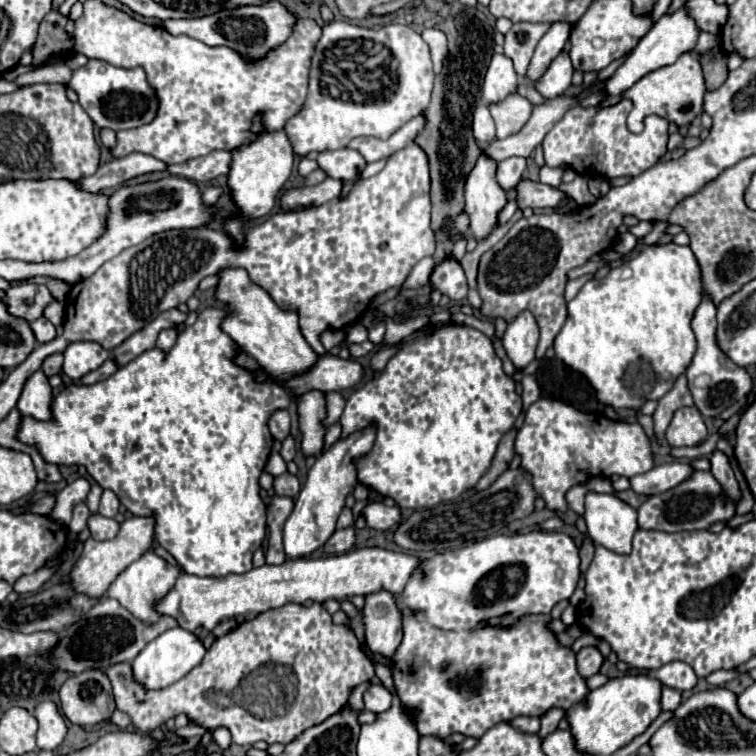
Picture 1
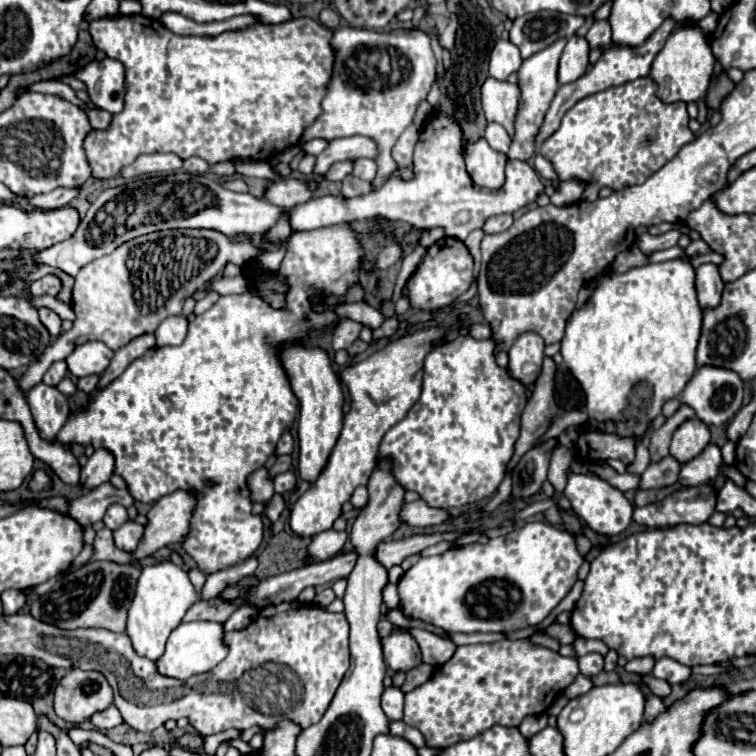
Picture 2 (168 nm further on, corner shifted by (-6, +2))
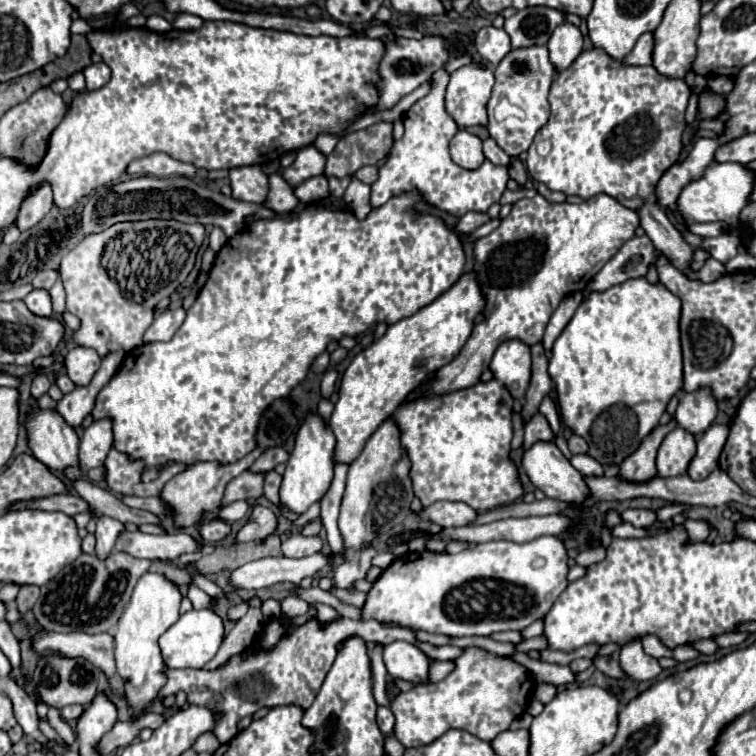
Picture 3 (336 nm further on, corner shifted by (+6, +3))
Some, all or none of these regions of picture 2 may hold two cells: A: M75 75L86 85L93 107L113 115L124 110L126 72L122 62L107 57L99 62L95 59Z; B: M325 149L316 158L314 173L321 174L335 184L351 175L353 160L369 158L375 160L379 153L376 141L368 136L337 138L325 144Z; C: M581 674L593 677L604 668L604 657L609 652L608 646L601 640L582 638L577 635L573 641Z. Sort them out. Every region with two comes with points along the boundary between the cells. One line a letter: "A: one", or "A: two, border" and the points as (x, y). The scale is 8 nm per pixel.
A: one
B: two, border (352, 161), (336, 161), (323, 175)
C: two, border (604, 656), (601, 653), (591, 651), (577, 657)

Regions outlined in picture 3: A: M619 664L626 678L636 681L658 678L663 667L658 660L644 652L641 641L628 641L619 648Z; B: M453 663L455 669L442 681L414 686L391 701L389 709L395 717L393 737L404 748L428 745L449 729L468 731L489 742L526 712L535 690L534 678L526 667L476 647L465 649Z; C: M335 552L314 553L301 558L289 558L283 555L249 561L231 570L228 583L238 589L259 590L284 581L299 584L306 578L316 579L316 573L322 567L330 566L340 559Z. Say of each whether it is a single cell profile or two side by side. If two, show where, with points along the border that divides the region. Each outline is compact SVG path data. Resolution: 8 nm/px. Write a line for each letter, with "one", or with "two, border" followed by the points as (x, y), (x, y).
A: one
B: one
C: one

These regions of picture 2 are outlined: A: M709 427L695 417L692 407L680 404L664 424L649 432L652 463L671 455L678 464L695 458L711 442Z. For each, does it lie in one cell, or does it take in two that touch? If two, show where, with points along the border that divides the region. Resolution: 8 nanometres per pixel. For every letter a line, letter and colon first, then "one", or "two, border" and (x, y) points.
A: two, border (694, 417), (688, 417), (673, 432), (668, 449), (669, 454)

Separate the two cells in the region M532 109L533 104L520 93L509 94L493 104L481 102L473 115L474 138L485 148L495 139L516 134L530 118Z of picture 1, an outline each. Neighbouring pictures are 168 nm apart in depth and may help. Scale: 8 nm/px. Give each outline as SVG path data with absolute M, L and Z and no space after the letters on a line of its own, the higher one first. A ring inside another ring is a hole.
M515 93L488 104L487 108L495 122L497 139L504 139L524 127L531 116L533 104L520 93Z
M483 102L479 103L476 111L474 111L472 131L479 146L483 148L487 147L487 145L497 139L495 122L487 108L487 105Z

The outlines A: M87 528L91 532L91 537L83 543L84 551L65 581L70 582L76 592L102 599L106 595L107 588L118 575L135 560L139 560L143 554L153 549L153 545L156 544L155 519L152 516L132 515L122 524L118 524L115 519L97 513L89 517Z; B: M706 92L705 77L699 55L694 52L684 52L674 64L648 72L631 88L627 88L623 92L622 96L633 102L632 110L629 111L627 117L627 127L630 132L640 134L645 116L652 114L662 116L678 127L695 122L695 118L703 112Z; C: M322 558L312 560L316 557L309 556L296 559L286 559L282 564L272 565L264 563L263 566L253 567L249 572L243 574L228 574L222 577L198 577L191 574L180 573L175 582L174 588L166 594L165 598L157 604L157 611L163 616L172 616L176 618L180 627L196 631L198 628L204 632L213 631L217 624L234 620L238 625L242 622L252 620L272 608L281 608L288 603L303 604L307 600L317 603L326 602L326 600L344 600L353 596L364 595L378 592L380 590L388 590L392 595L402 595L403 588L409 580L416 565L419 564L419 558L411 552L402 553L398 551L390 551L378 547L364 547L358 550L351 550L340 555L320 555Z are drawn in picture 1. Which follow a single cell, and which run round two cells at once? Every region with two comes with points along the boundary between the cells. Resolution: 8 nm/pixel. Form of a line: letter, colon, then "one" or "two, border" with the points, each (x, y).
A: two, border (121, 524), (118, 532), (111, 539), (97, 540), (90, 537)
B: one
C: one

